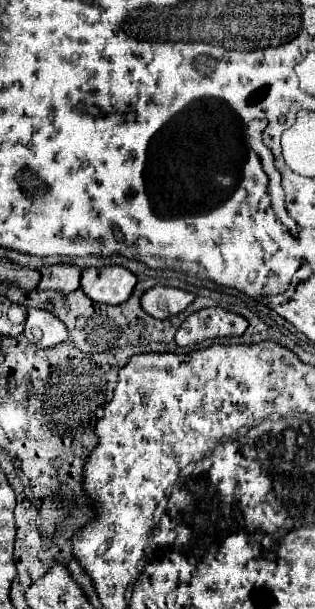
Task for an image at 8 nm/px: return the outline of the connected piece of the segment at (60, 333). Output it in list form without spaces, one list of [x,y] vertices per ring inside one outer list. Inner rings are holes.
[[[28,309],[24,335],[30,343],[34,343],[42,349],[54,347],[54,345],[62,343],[64,339],[68,339],[66,325],[58,317],[50,315],[48,311],[42,311],[42,309]]]

